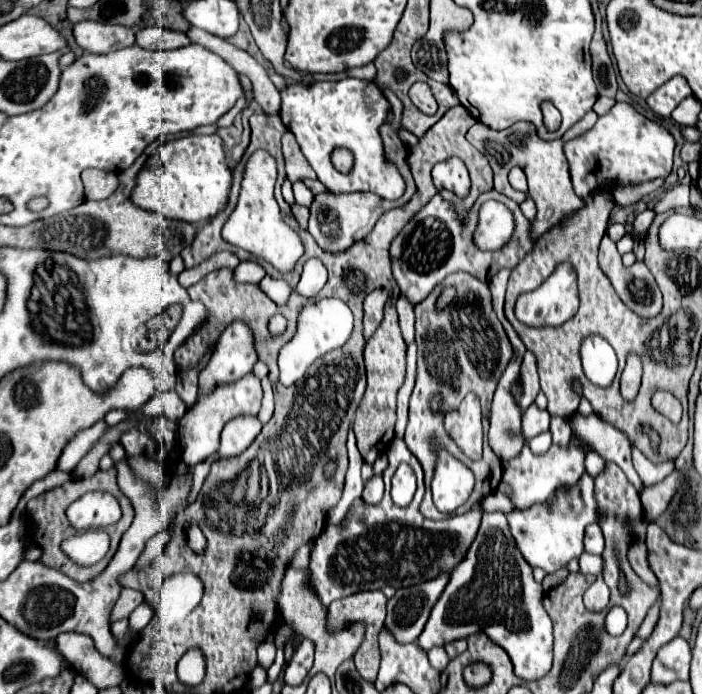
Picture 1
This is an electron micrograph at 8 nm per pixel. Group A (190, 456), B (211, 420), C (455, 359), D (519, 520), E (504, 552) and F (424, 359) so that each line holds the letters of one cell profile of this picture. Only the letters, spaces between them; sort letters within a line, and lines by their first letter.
A B
C F
D
E

